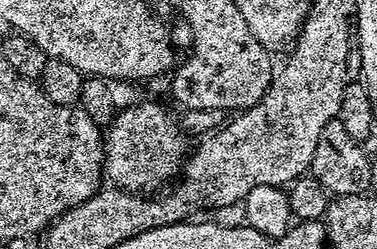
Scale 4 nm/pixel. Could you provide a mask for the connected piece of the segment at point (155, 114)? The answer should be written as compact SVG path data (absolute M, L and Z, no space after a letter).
M145 100L142 104L133 104L130 108L122 107L117 116L104 133L105 141L105 170L114 185L134 194L149 194L162 186L168 185L180 173L186 159L185 136L177 125L177 120L161 104L152 104Z

